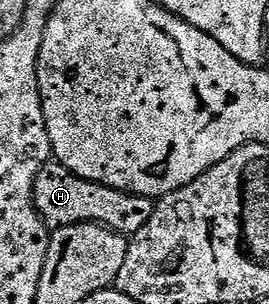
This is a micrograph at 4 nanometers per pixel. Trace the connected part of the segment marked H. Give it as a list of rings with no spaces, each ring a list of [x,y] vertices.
[[[58,163],[43,166],[35,184],[35,206],[48,230],[60,229],[62,225],[103,225],[114,233],[130,239],[135,236],[153,215],[156,202],[150,197],[126,193],[101,183],[93,183]]]

